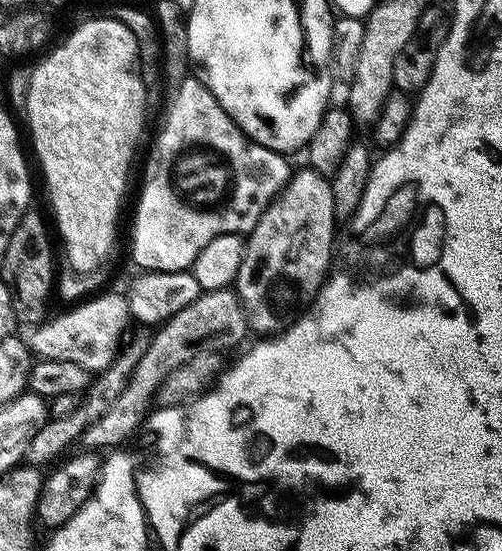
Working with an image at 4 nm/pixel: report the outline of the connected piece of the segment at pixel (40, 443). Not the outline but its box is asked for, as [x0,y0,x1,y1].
[27,336,147,467]

